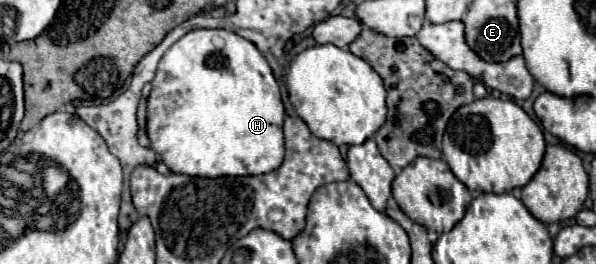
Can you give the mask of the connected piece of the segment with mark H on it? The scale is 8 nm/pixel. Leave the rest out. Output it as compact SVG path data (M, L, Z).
M193 29L159 61L147 99L147 135L153 151L173 171L191 177L263 175L283 163L285 109L267 59L245 37L225 29Z

